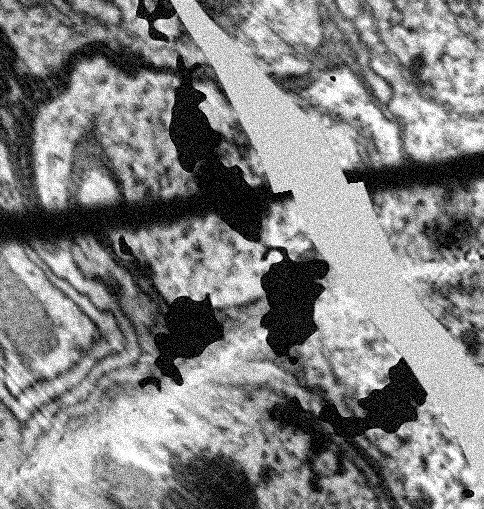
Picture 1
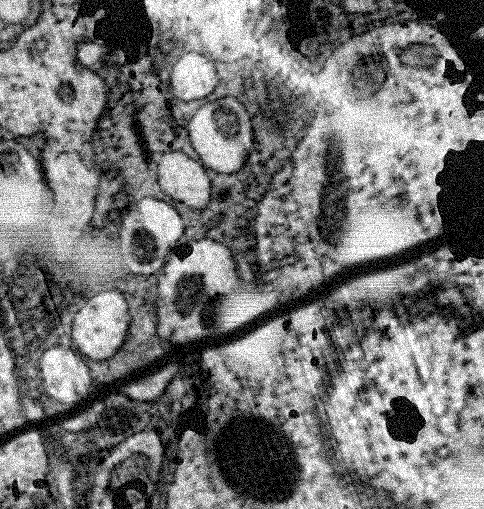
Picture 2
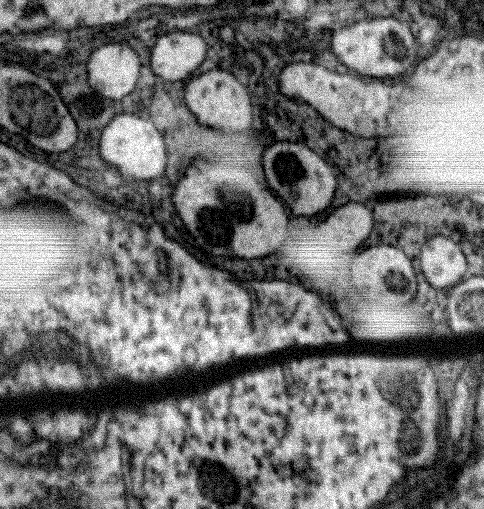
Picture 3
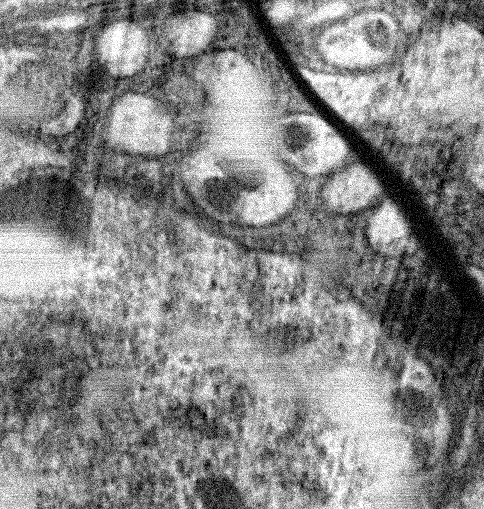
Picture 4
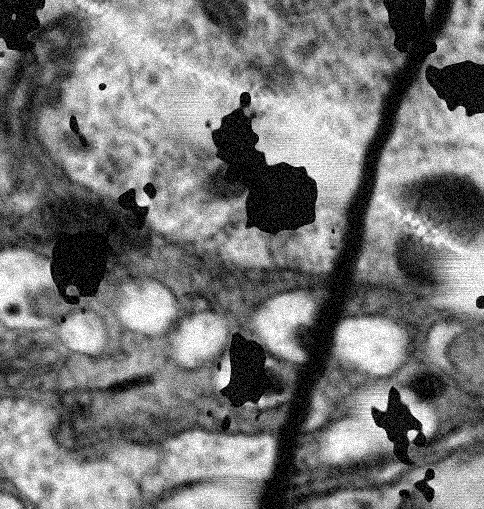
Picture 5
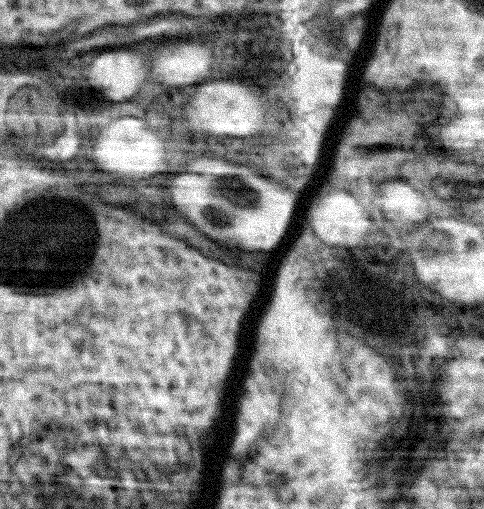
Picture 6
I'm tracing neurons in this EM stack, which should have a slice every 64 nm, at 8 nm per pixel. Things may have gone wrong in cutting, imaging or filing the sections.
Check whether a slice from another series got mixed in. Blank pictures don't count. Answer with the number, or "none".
1

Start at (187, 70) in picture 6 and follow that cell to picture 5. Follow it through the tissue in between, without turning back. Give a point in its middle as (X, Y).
(354, 441)

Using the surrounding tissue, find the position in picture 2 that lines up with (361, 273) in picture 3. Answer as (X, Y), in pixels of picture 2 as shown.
(226, 162)

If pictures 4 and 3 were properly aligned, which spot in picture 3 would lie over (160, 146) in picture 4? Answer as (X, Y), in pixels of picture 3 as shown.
(148, 167)

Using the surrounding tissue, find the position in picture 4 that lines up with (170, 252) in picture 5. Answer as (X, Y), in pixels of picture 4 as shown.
(349, 280)

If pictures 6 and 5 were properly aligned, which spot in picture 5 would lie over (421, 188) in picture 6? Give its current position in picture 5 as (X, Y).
(72, 355)

